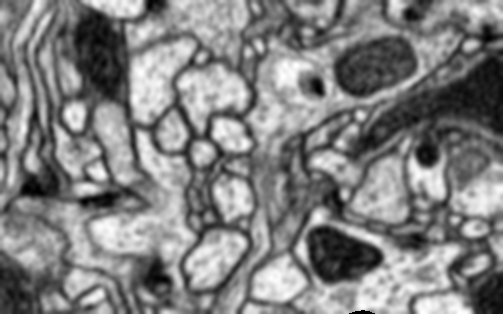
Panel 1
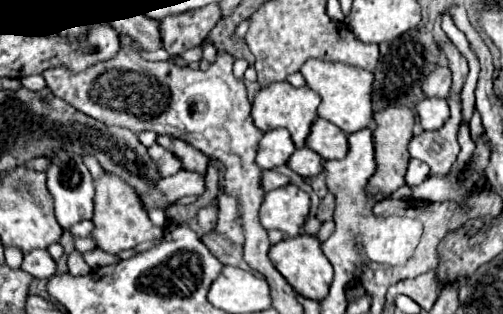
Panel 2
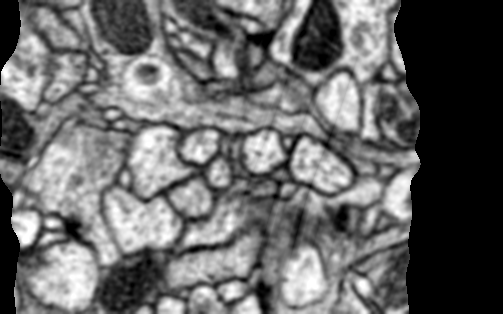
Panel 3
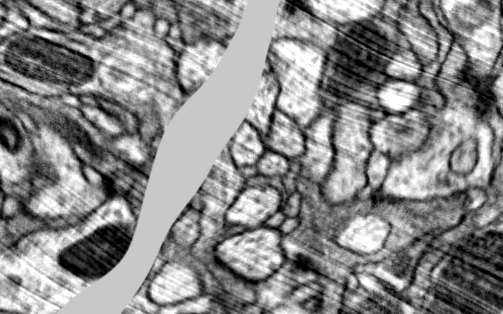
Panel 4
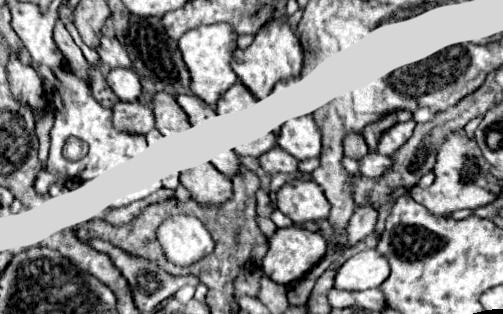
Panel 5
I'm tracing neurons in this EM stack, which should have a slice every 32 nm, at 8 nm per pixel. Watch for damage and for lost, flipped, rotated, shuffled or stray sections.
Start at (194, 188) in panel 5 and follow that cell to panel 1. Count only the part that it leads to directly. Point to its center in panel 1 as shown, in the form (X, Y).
(112, 126)

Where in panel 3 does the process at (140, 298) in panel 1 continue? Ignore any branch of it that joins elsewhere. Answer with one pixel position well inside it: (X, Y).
(369, 219)

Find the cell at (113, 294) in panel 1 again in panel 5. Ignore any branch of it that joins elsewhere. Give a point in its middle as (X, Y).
(152, 286)

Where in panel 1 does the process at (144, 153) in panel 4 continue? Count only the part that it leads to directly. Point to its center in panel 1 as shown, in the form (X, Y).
(342, 171)

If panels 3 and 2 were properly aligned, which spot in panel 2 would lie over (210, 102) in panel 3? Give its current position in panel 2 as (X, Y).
(230, 161)

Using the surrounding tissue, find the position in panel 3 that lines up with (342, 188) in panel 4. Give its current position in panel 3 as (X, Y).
(250, 248)

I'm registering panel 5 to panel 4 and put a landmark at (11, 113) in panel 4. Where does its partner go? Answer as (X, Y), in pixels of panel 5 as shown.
(481, 122)

